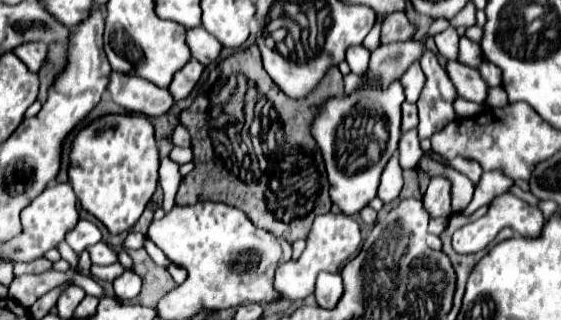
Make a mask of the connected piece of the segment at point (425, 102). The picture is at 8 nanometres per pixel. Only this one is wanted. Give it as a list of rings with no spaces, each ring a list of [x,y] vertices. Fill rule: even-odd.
[[[430,49],[422,53],[420,67],[426,75],[426,83],[416,103],[418,117],[420,117],[418,135],[420,139],[428,139],[432,133],[440,131],[440,127],[456,119],[454,109],[452,109],[456,89],[452,87],[448,73],[440,67],[436,55]]]

